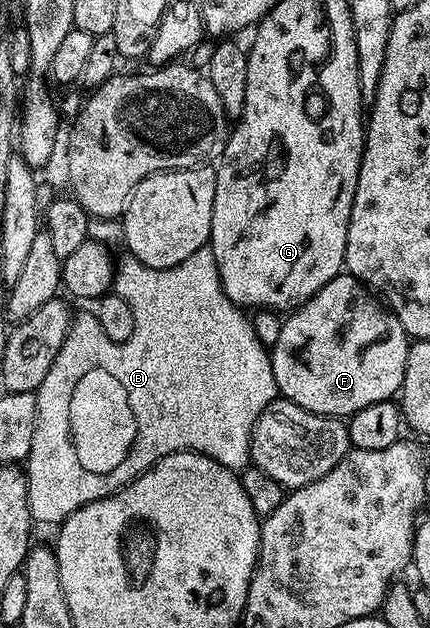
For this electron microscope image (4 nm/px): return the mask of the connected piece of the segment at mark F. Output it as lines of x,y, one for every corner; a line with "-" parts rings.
348,273
337,275
331,281
327,281
327,285
323,285
323,289
319,289
319,293
315,293
313,299
308,299
300,309
294,310
281,324
279,341
271,348
273,376
277,382
280,398
301,406
302,409
311,412
311,414
330,417
352,417
356,411
363,409
367,405
390,402
400,392
403,369
407,369
407,353
409,352
410,342
411,340
406,335
403,325
376,294
371,293
369,288
360,283
354,275

